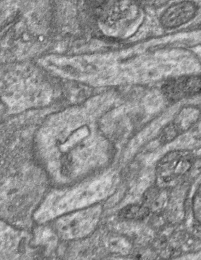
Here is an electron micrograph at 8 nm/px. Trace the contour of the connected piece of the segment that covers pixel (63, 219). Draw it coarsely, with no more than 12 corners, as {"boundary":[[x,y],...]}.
{"boundary":[[102,203],[56,218],[61,241],[91,235],[102,224]]}

